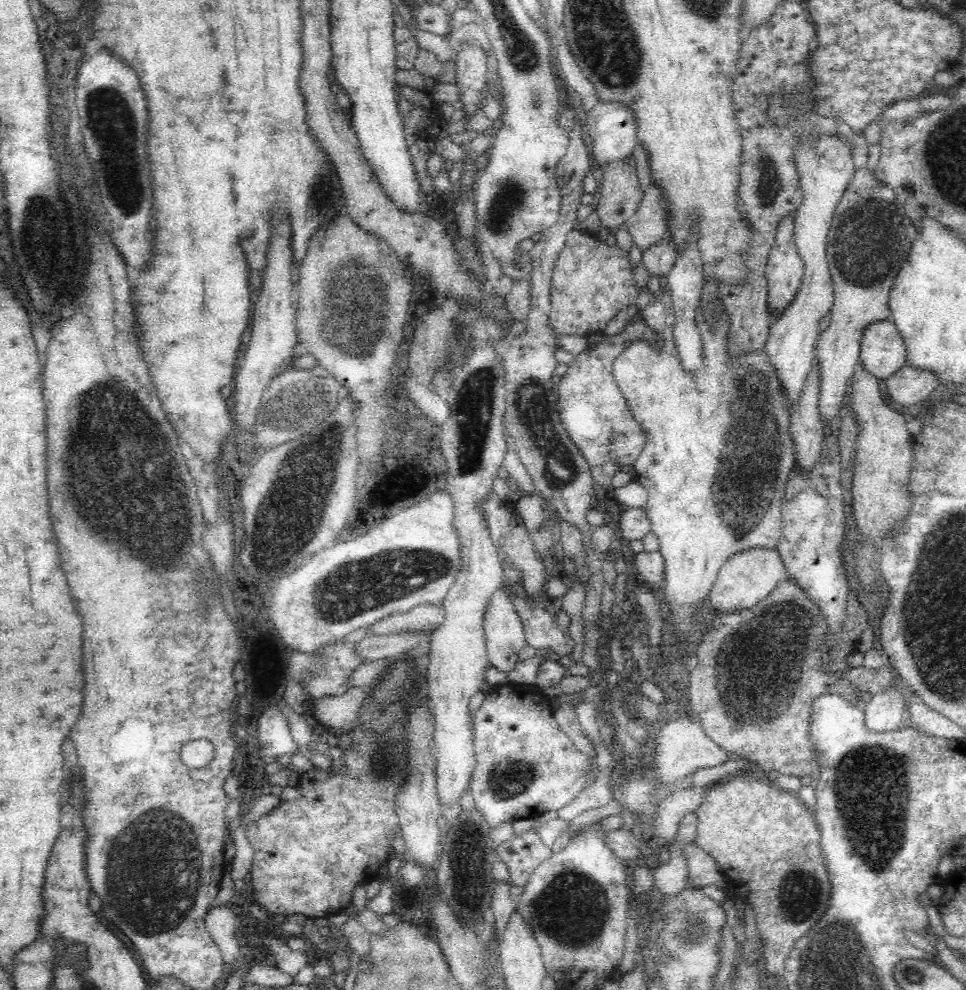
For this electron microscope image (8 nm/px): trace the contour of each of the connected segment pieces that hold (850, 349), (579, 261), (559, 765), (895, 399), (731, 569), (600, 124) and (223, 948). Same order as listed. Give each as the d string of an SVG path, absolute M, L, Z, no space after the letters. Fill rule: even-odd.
M865 166L863 169L855 169L854 174L852 174L852 180L850 180L850 184L846 187L846 190L844 190L844 194L842 195L842 198L840 199L840 202L838 203L838 206L836 207L831 227L829 230L829 233L827 234L827 261L828 266L830 269L831 279L833 282L833 293L834 293L834 300L833 305L831 306L831 321L827 329L822 331L819 334L819 338L816 343L816 361L817 364L819 364L820 367L820 396L819 396L819 411L821 416L821 421L823 422L823 426L825 429L825 434L828 432L828 430L833 429L835 425L837 425L838 416L843 411L843 403L844 400L847 398L847 393L849 390L849 383L852 378L852 374L854 374L856 364L858 364L859 360L859 352L860 352L860 343L861 338L864 332L864 329L872 323L878 322L878 321L884 321L888 319L888 316L890 314L890 309L888 306L888 299L889 294L894 282L894 279L896 278L901 264L908 258L908 255L910 253L910 250L912 249L912 242L914 241L914 238L917 236L917 229L913 225L913 222L911 221L911 218L908 217L905 211L905 206L897 200L895 192L892 190L892 188L888 187L887 184L882 184L876 177L875 174L872 171L869 171L867 167Z
M570 230L564 249L556 257L553 277L551 280L551 308L549 323L556 333L585 336L603 332L606 325L623 309L636 304L639 290L633 279L629 261L629 252L617 245L607 246L597 237L584 233L582 230Z
M508 681L506 684L502 684L502 688L497 693L487 694L482 704L473 714L473 734L476 764L474 764L474 774L472 774L469 790L475 800L475 807L481 812L481 815L486 819L491 829L500 826L502 822L508 822L508 820L522 818L534 819L535 816L539 816L543 814L543 812L560 810L563 806L570 804L570 801L574 800L581 790L584 790L584 788L592 784L592 780L594 779L596 773L594 767L595 757L576 749L574 742L570 741L570 738L559 728L558 723L556 723L549 698L536 688L530 687L529 684L519 684Z
M904 365L896 370L891 377L883 380L882 389L886 400L892 406L906 409L910 404L928 399L930 392L939 384L939 376L936 376L932 371Z
M748 548L736 552L718 571L709 597L710 606L714 608L714 612L734 612L740 608L752 608L767 598L787 577L788 573L776 548Z
M599 102L587 113L585 133L600 167L627 158L638 144L636 114L622 103Z
M217 906L205 916L205 928L216 944L223 964L233 964L240 954L240 942L236 938L236 914L231 906Z

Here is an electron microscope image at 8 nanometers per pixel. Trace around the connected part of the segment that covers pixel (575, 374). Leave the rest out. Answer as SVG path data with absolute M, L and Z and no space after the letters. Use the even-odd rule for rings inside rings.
M642 317L629 320L622 331L614 336L603 335L600 344L588 347L575 356L565 375L556 377L556 394L561 423L590 468L603 466L612 458L622 465L634 465L646 444L646 435L634 420L627 400L619 389L613 375L613 362L630 340L647 338L651 344L660 340Z

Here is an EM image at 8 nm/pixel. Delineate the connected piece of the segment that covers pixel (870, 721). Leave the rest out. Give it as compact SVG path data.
M893 680L887 691L872 695L870 701L861 707L868 730L872 733L889 733L906 725L902 717L905 701L901 689Z

